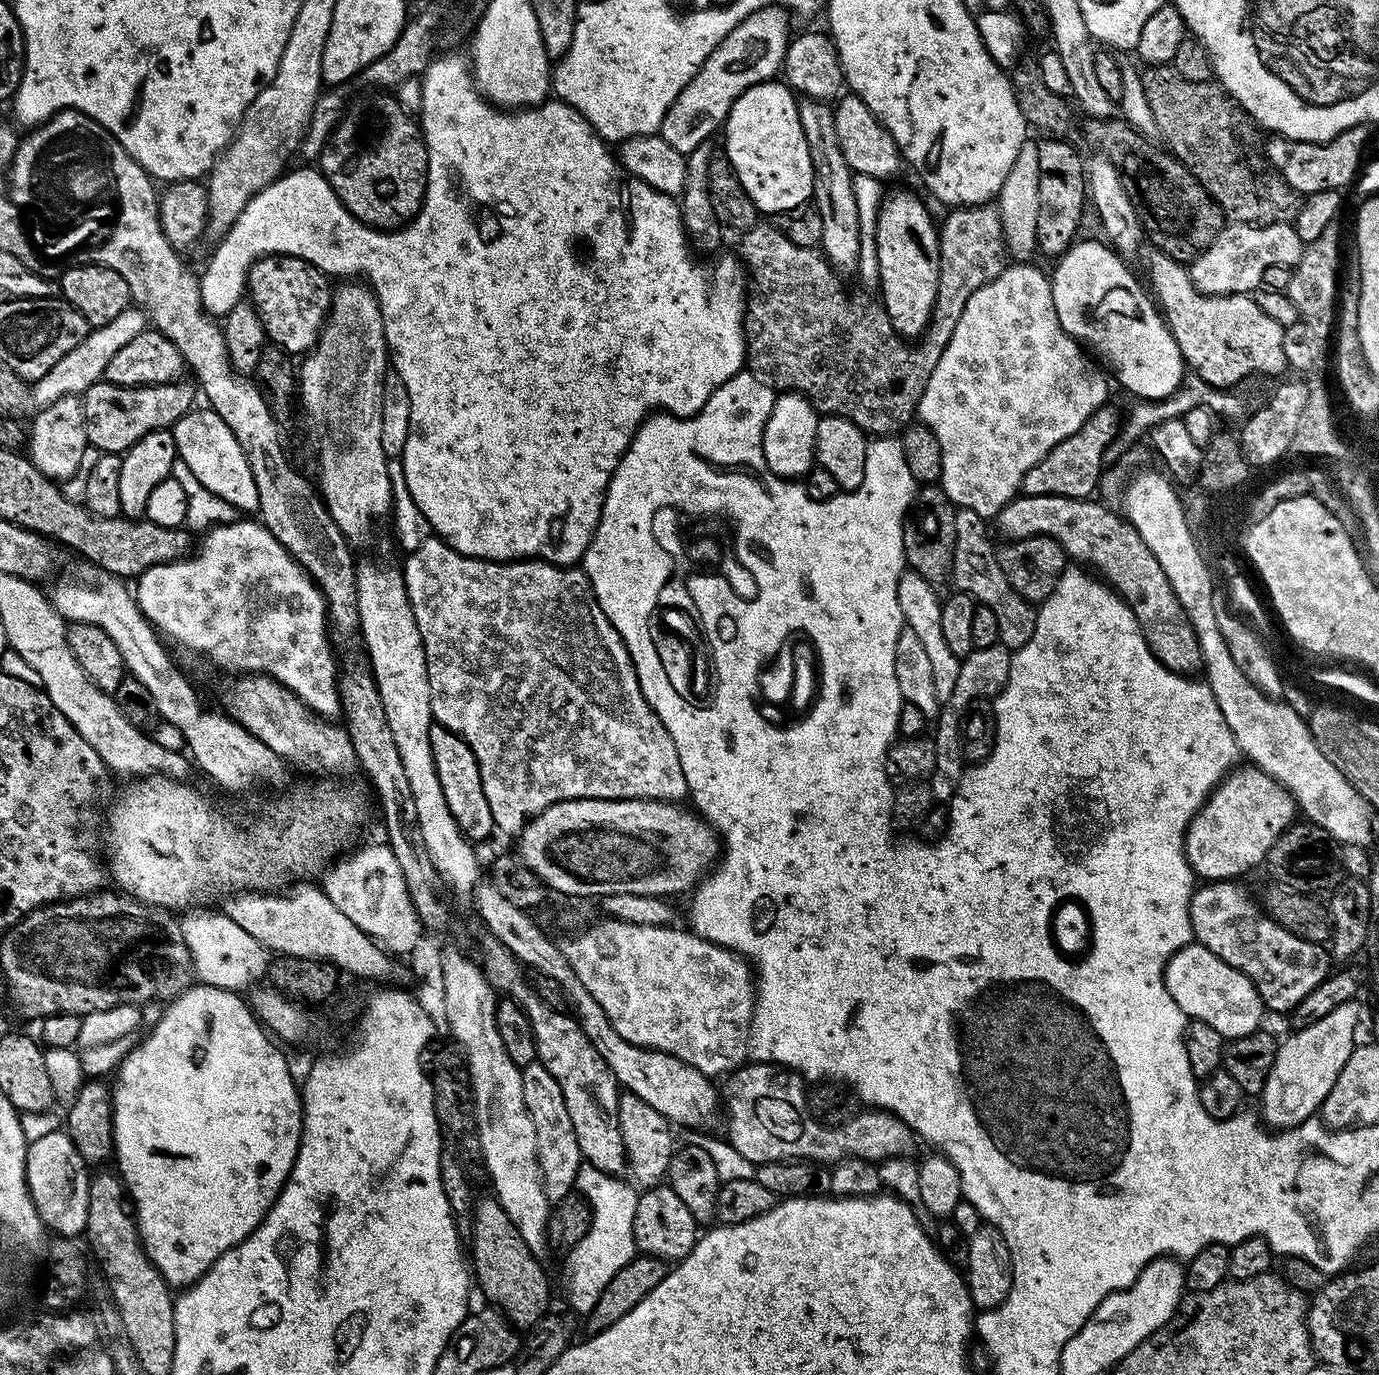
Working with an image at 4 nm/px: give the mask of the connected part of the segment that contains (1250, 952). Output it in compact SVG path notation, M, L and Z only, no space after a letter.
M1217 880L1215 882L1205 883L1203 886L1197 887L1192 893L1192 905L1190 906L1190 920L1192 922L1192 934L1195 943L1201 944L1204 947L1208 947L1210 951L1222 958L1222 961L1229 963L1230 966L1236 967L1244 975L1248 975L1249 978L1256 984L1257 992L1261 996L1261 1001L1264 1003L1265 1009L1269 1013L1272 1012L1284 1012L1284 1014L1291 1013L1294 1006L1298 1006L1298 1002L1302 1002L1302 998L1306 998L1306 994L1310 994L1310 990L1317 988L1322 981L1330 974L1330 952L1324 944L1315 944L1313 941L1303 940L1298 934L1292 933L1290 930L1280 925L1275 918L1268 915L1263 907L1247 892L1246 889L1240 885L1240 882L1236 880Z

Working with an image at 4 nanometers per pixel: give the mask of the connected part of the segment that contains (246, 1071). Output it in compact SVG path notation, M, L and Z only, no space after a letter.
M199 982L193 983L191 988L176 997L167 1005L168 1008L160 1016L160 1021L152 1028L152 1033L148 1037L141 1039L136 1047L127 1057L121 1061L118 1071L115 1073L116 1088L111 1089L112 1094L112 1142L114 1145L114 1164L118 1169L119 1175L122 1177L124 1187L128 1189L129 1197L134 1205L136 1213L136 1225L140 1228L140 1241L144 1244L146 1254L150 1258L150 1262L162 1274L164 1281L173 1289L180 1290L185 1286L191 1286L216 1263L216 1259L222 1254L226 1254L231 1248L236 1248L248 1237L252 1231L259 1226L264 1220L264 1215L272 1209L276 1199L280 1196L280 1191L284 1188L284 1183L288 1181L290 1170L296 1161L298 1154L298 1146L300 1145L300 1135L304 1129L304 1109L302 1107L302 1096L298 1091L297 1081L291 1080L288 1077L288 1072L284 1072L284 1060L280 1060L280 1056L276 1056L276 1052L272 1052L272 1048L268 1048L268 1044L264 1044L264 1036L260 1036L260 1032L256 1032L256 1024L252 1024L252 1020L248 1020L250 1012L244 1012L245 997L235 996L232 990L228 988L215 988L209 984L202 984Z

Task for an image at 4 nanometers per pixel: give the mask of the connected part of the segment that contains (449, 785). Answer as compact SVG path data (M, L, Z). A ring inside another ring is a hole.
M433 722L430 726L430 750L438 782L442 782L446 806L450 806L450 814L454 814L454 822L460 827L460 832L470 842L486 839L494 832L496 823L490 814L490 802L486 802L486 790L482 790L478 762L470 746L457 732L451 732L446 726Z

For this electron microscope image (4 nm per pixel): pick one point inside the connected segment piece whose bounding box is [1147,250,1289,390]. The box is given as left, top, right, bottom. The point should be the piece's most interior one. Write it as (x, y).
(1223, 339)

